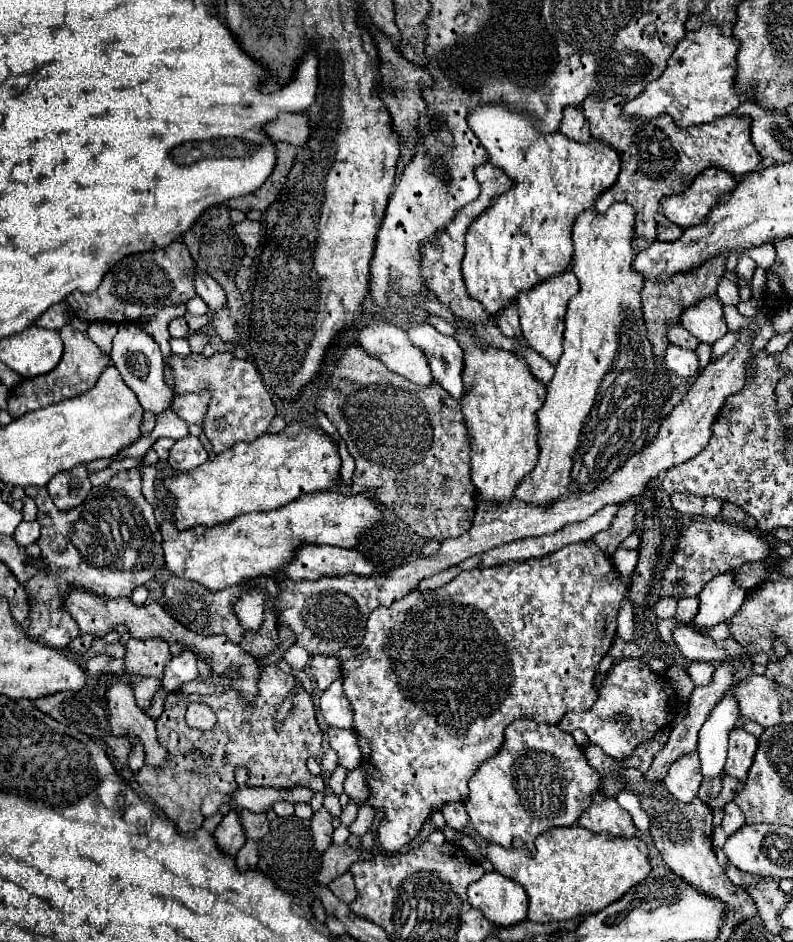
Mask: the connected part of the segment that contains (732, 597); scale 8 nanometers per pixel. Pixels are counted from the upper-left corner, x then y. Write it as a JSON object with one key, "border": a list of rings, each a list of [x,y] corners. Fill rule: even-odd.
{"border":[[[719,574],[709,580],[699,594],[699,612],[691,620],[693,628],[709,630],[719,622],[733,618],[733,614],[745,602],[747,592],[733,584],[731,574]]]}

